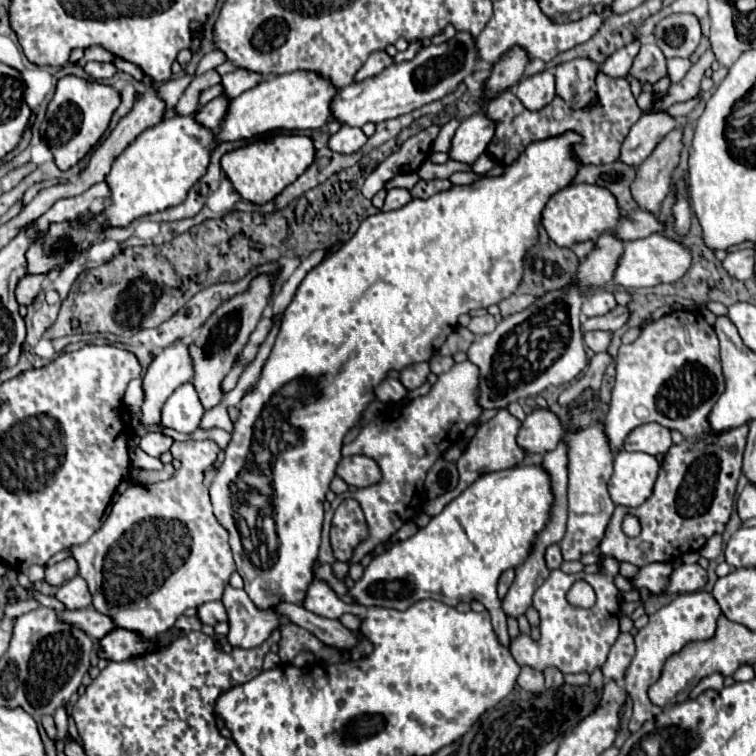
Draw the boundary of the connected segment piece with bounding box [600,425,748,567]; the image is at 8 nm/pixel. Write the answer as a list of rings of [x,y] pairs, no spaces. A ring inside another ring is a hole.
[[[742,425],[740,429],[732,429],[732,433],[724,433],[724,437],[708,437],[700,445],[692,441],[672,445],[660,467],[654,493],[640,507],[616,507],[600,543],[600,553],[642,567],[656,561],[668,563],[688,551],[700,551],[714,533],[724,531],[730,519],[746,435],[748,425]],[[626,513],[636,515],[642,523],[642,533],[634,539],[622,533]]]

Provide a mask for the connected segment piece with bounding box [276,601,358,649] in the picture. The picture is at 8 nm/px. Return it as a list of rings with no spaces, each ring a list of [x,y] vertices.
[[[278,603],[276,611],[284,617],[288,617],[292,623],[296,623],[302,629],[308,629],[312,635],[316,635],[324,645],[336,647],[336,649],[352,649],[358,641],[358,635],[346,629],[338,619],[326,619],[320,617],[302,605],[296,603]]]

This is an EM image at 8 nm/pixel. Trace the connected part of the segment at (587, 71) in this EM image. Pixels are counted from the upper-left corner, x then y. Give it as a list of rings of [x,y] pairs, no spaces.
[[[572,59],[556,65],[556,95],[562,97],[572,107],[586,107],[594,93],[594,81],[598,75],[598,65],[590,59]]]

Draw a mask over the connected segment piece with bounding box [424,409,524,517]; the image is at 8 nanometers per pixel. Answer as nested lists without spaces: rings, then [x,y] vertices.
[[[500,409],[492,419],[488,419],[486,423],[482,423],[474,435],[474,439],[470,441],[468,449],[460,455],[460,459],[456,461],[458,463],[458,473],[460,473],[460,479],[458,479],[458,485],[454,491],[448,491],[436,499],[430,499],[424,507],[424,513],[428,517],[434,517],[438,515],[450,501],[456,499],[464,489],[468,489],[468,485],[472,485],[480,475],[484,473],[492,473],[492,471],[502,471],[502,469],[510,469],[514,465],[518,465],[522,459],[524,459],[524,451],[518,447],[516,443],[516,433],[520,429],[520,421],[510,415],[506,409]]]

